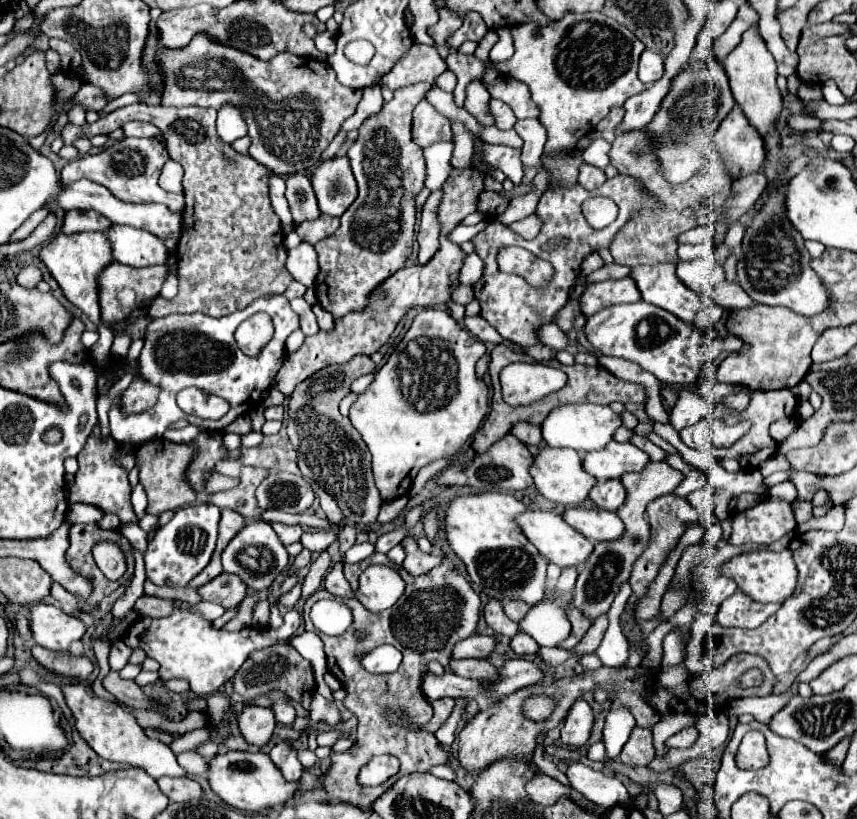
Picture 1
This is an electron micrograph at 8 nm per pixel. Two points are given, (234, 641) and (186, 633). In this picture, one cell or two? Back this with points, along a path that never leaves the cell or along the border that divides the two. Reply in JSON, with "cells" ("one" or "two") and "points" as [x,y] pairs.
{"cells":"one","points":[[225,643]]}

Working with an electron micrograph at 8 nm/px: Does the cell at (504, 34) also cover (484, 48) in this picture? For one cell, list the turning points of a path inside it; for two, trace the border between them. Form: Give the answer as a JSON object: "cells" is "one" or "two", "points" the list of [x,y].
{"cells":"two","points":[[490,61],[489,54],[491,53],[493,46],[495,46],[495,44],[498,42],[498,34],[495,30]]}

